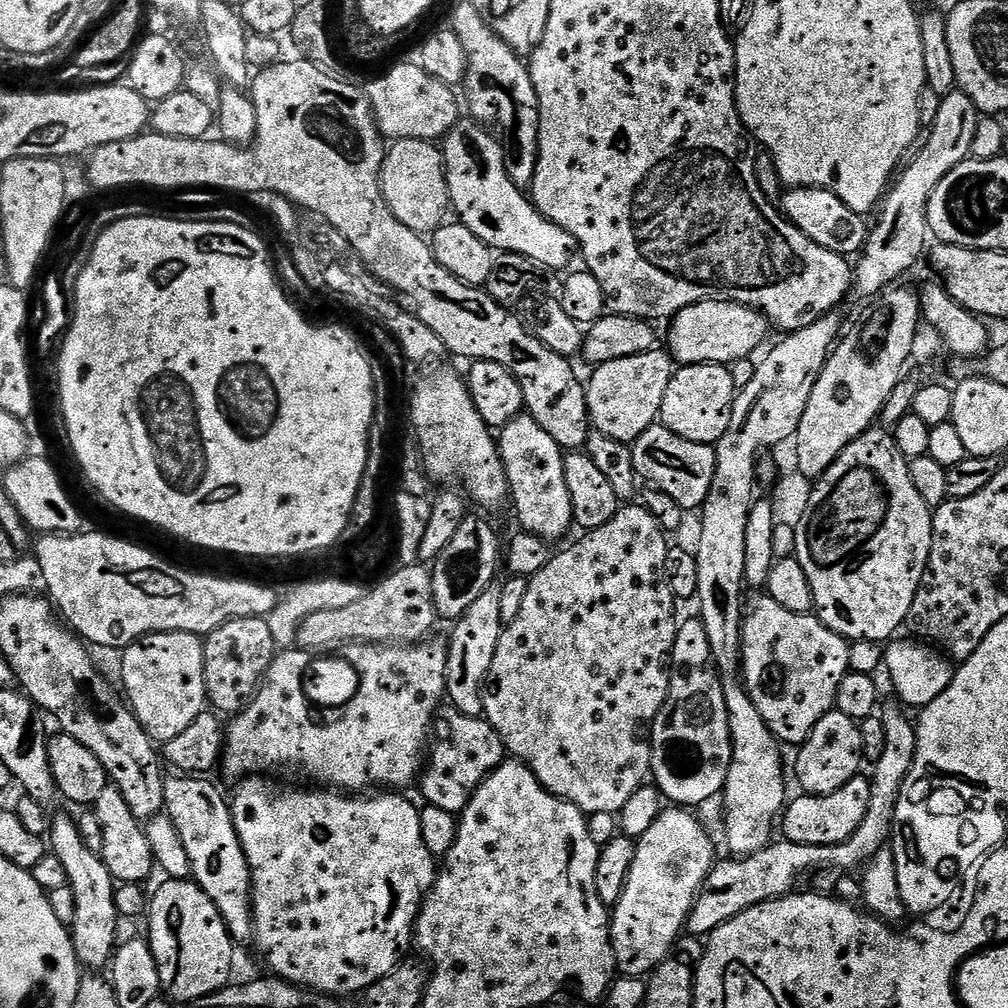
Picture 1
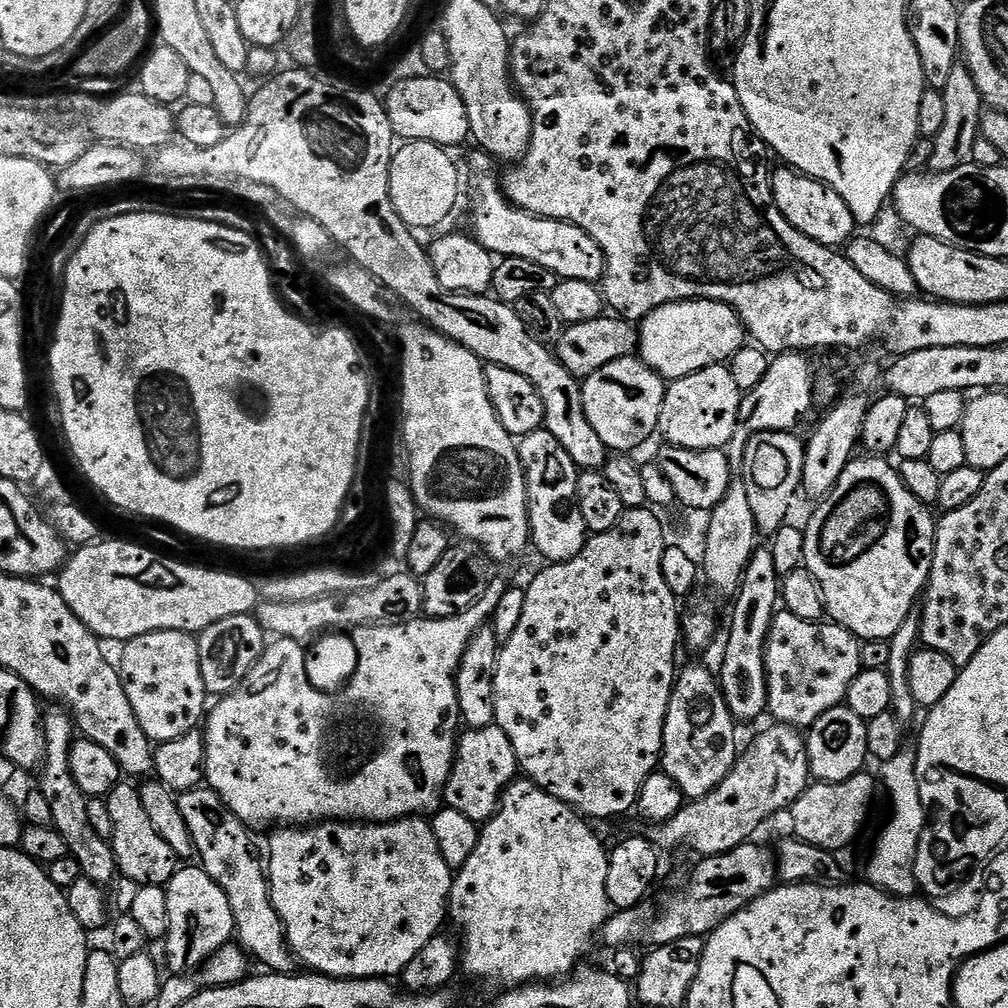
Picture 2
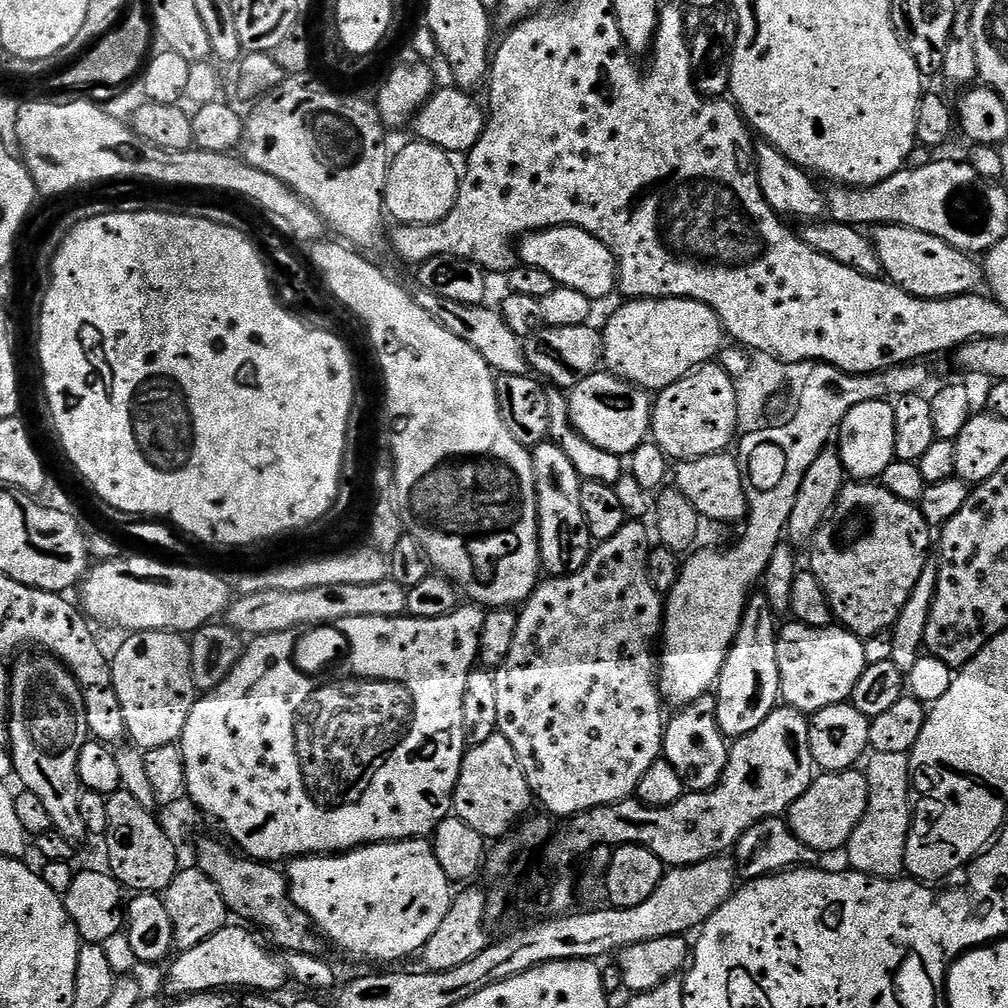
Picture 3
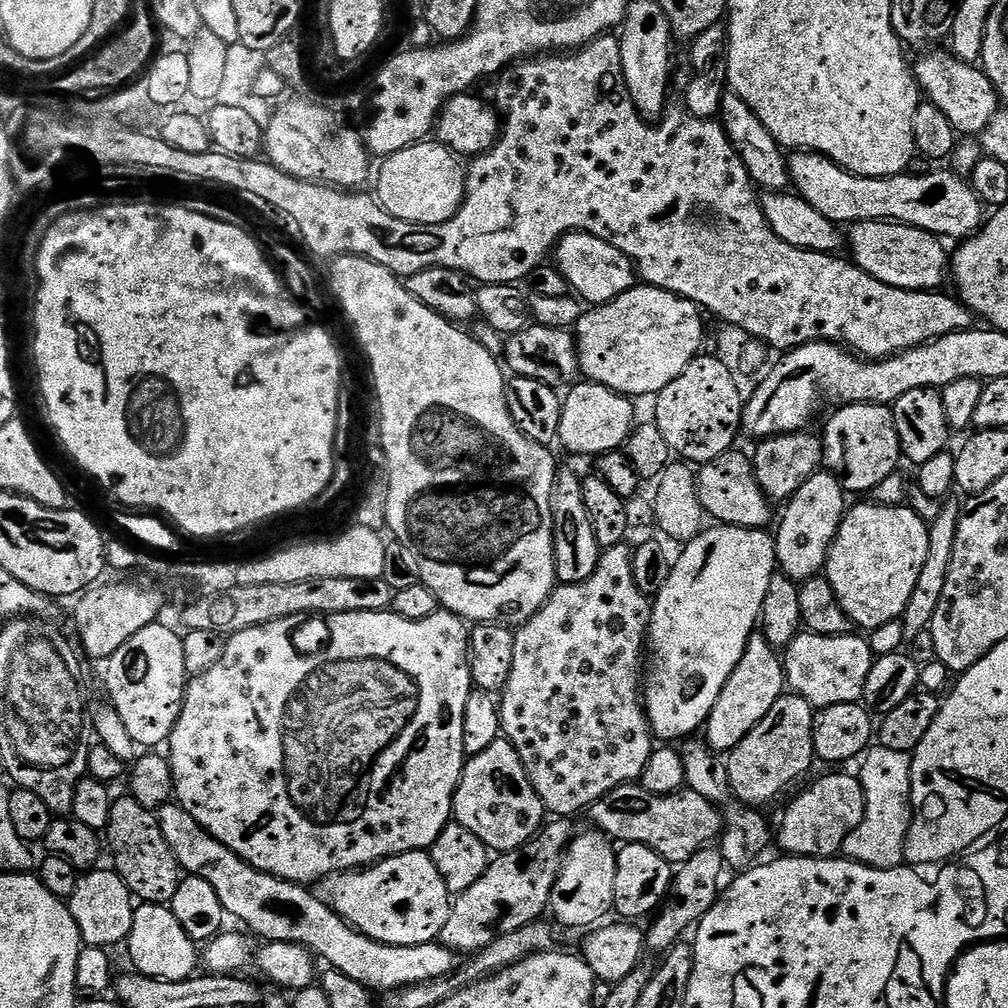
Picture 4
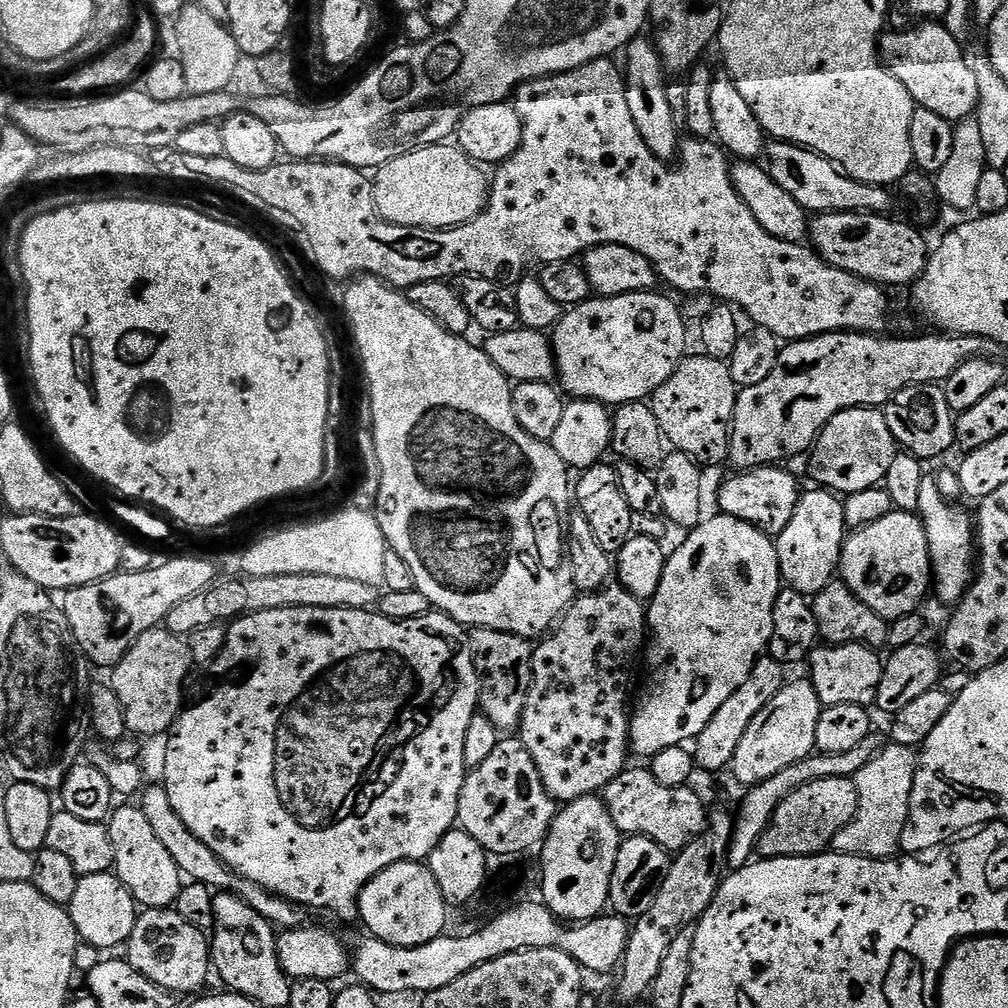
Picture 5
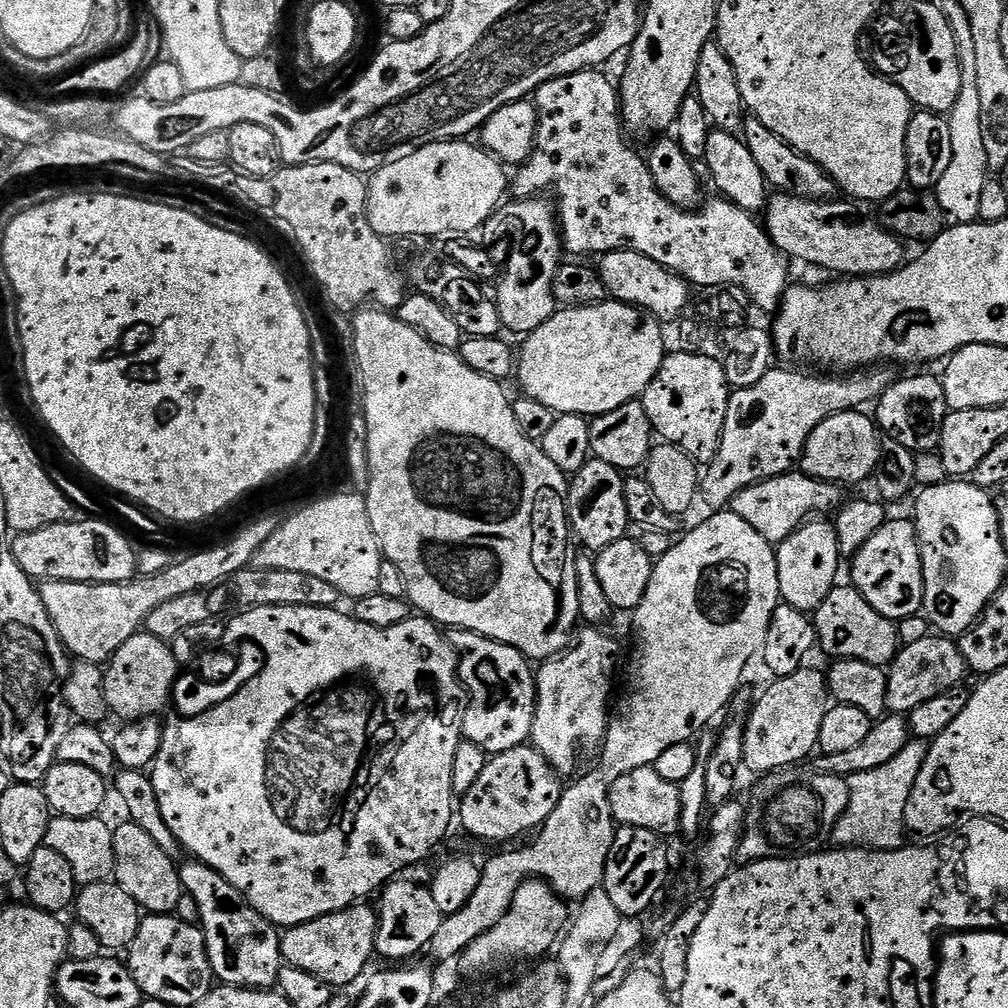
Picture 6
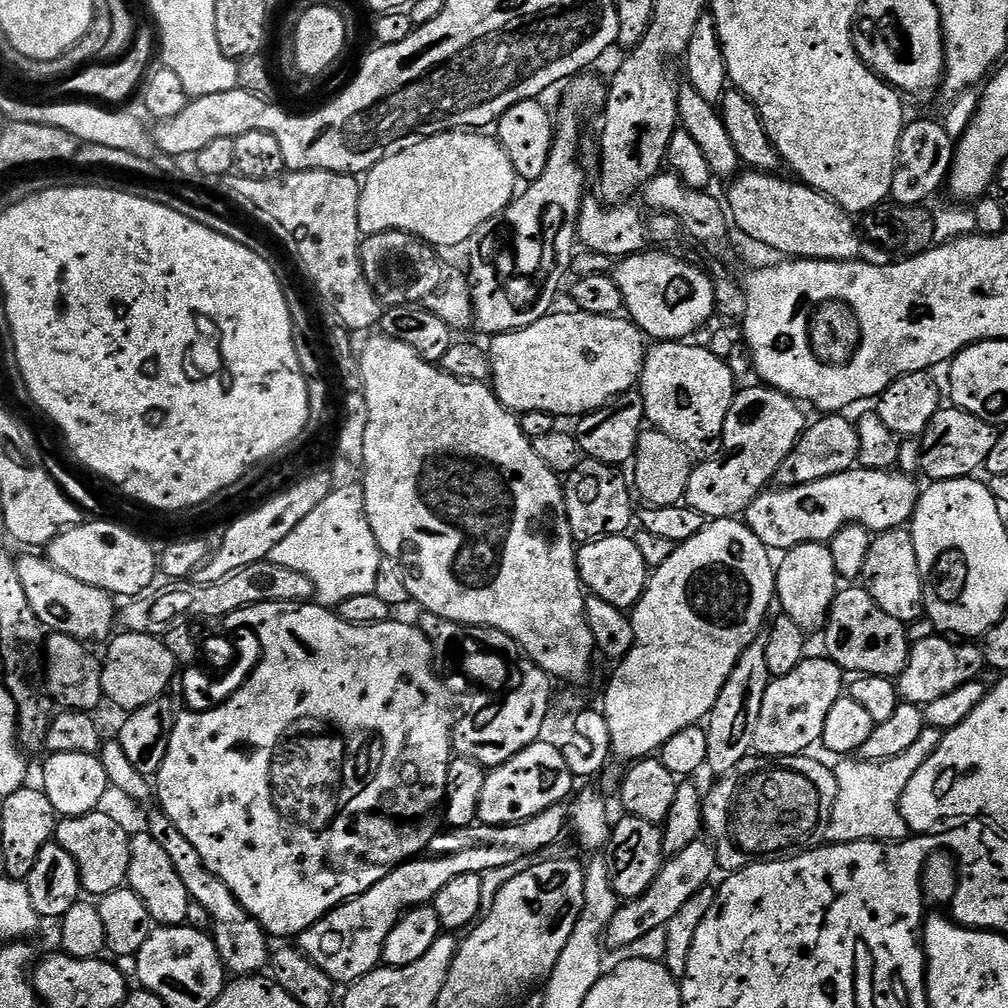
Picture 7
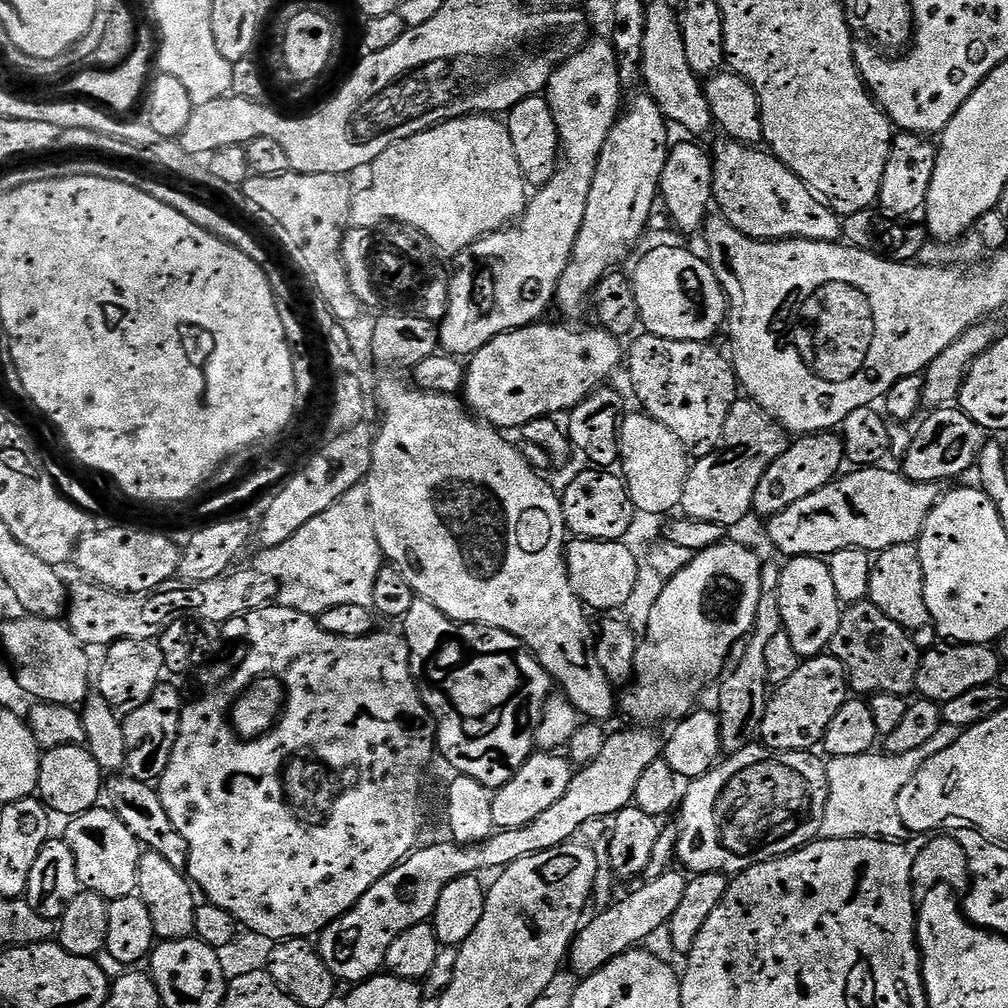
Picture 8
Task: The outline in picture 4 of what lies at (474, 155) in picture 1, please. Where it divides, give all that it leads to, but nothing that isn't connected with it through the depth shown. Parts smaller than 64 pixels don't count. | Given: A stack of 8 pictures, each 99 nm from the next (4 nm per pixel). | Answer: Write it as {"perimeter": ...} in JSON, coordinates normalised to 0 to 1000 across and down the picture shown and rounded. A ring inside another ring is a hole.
{"perimeter":[[[564,230],[558,235],[550,247],[550,265],[562,276],[564,287],[583,304],[603,302],[633,282],[633,270],[624,254],[617,252],[613,244],[580,230]]]}

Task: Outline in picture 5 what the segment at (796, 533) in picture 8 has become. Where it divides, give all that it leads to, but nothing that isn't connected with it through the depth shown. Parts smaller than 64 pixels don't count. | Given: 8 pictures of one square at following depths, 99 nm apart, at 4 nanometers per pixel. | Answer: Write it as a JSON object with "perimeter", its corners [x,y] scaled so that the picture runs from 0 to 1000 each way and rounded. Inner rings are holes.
{"perimeter":[[[759,462],[756,464],[743,464],[731,467],[730,472],[726,472],[714,484],[714,504],[713,507],[720,512],[726,512],[730,516],[740,518],[748,522],[752,527],[759,528],[764,533],[771,533],[776,526],[780,526],[784,514],[790,505],[790,499],[794,497],[796,484],[790,481],[790,476],[782,468],[777,468],[774,462]]]}

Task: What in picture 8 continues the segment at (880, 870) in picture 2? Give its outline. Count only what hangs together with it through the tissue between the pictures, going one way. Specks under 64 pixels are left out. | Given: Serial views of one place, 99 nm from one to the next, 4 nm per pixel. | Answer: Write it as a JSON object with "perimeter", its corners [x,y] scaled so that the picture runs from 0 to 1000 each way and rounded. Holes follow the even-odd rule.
{"perimeter":[[[934,717],[931,728],[920,733],[911,744],[903,748],[862,748],[843,752],[825,752],[820,755],[821,791],[819,804],[815,808],[813,829],[819,833],[847,833],[850,831],[868,831],[897,835],[902,832],[901,820],[891,812],[891,788],[895,780],[907,772],[917,755],[929,746],[938,744],[952,731],[954,723]]]}

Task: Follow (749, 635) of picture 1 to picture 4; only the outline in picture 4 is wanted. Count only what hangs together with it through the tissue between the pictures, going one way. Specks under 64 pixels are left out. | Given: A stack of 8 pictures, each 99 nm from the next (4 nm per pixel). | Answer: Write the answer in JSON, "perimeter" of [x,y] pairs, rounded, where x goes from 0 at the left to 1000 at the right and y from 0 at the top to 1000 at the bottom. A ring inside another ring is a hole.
{"perimeter":[[[798,625],[788,633],[788,637],[784,637],[782,642],[777,644],[776,654],[781,682],[789,689],[800,692],[800,696],[804,696],[807,703],[813,704],[823,700],[835,700],[836,698],[851,698],[856,695],[857,686],[859,685],[859,673],[863,673],[867,652],[860,634],[856,630],[845,630],[816,631],[811,627]]]}

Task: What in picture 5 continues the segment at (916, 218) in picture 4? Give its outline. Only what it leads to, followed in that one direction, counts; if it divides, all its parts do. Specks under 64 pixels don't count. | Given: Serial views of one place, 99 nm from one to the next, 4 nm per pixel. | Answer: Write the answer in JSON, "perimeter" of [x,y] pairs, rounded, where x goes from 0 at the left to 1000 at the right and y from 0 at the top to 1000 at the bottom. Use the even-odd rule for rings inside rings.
{"perimeter":[[[766,139],[760,147],[760,166],[764,177],[792,200],[798,209],[803,212],[813,212],[814,210],[867,210],[877,212],[882,209],[885,202],[885,194],[880,186],[871,183],[856,183],[847,177],[843,177],[838,171],[834,171],[824,159],[820,159],[815,153],[806,150],[805,147],[796,147],[792,143],[782,143],[778,139]]]}

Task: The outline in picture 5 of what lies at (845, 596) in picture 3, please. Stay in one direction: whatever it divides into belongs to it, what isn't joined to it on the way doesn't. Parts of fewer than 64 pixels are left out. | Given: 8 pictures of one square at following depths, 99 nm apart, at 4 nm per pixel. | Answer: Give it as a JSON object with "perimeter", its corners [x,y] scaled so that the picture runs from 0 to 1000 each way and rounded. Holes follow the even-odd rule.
{"perimeter":[[[886,506],[883,510],[879,510],[879,514],[871,514],[871,518],[863,518],[863,522],[848,525],[837,537],[831,567],[838,581],[852,595],[859,597],[859,601],[863,601],[867,609],[871,609],[877,615],[884,617],[910,606],[914,602],[912,599],[916,597],[917,590],[920,587],[922,590],[923,580],[927,575],[917,517],[912,511]]]}

